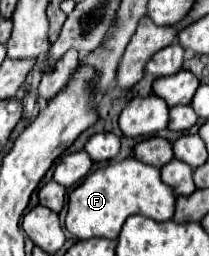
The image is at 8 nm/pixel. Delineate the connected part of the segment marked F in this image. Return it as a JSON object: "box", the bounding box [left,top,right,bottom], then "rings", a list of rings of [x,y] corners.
{"box":[66,158,176,240],"rings":[[[126,158],[122,162],[112,162],[106,168],[98,168],[94,170],[70,196],[68,196],[68,216],[66,216],[66,230],[76,236],[78,240],[90,240],[90,238],[108,238],[108,240],[116,240],[120,234],[122,224],[126,222],[128,216],[132,214],[142,214],[148,216],[152,220],[158,222],[166,222],[172,218],[174,214],[174,202],[176,202],[176,194],[170,186],[166,186],[160,180],[160,170],[154,166],[148,166],[136,158]]]}

